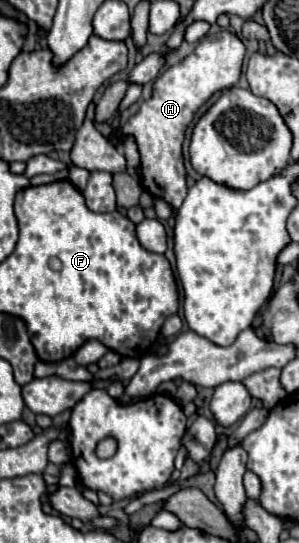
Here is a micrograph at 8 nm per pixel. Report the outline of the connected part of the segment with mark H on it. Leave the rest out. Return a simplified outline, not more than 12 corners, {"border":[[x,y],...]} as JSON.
{"border":[[208,35],[154,81],[122,131],[144,189],[186,199],[182,141],[196,109],[240,79],[244,45]]}

